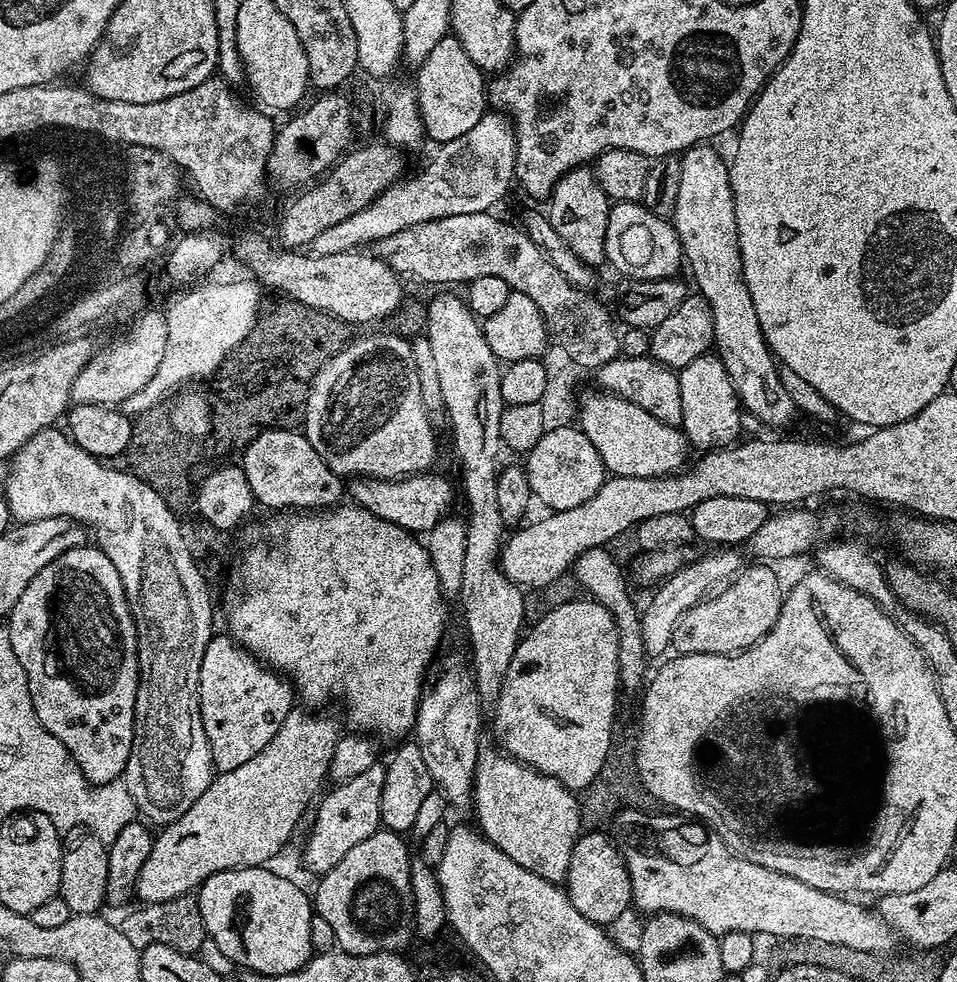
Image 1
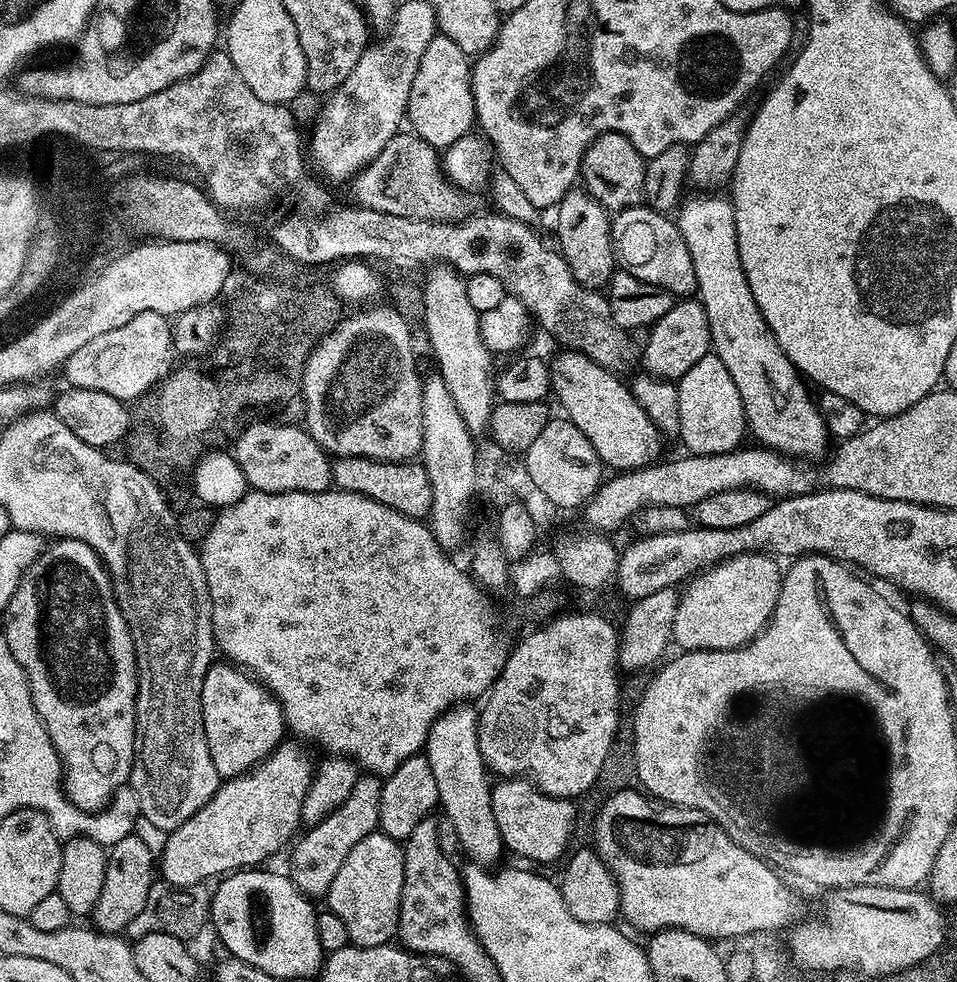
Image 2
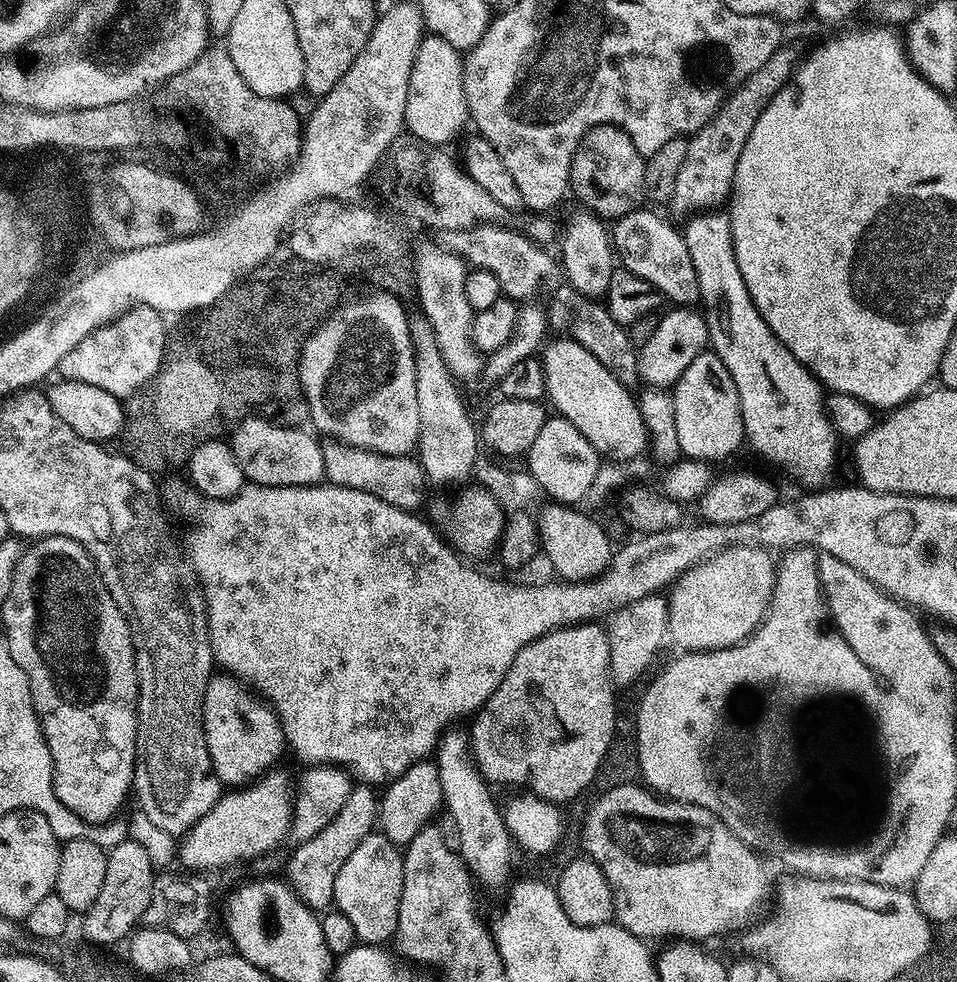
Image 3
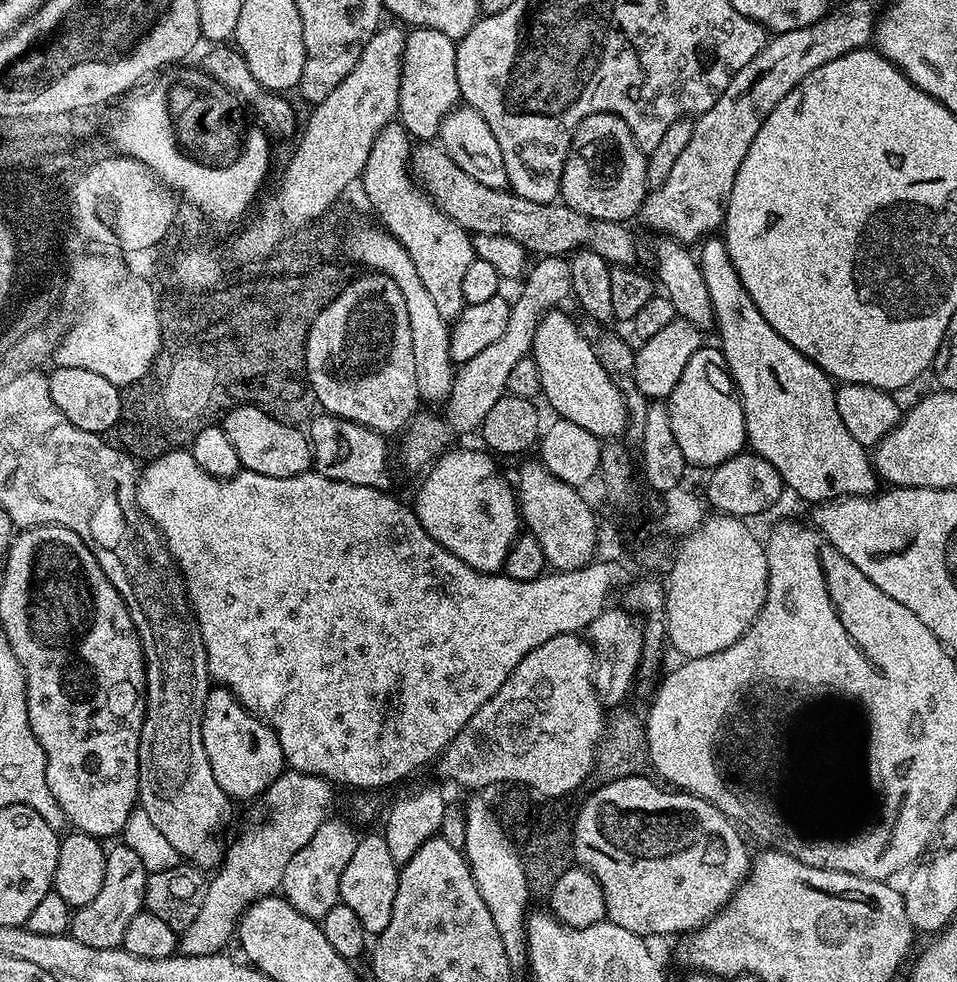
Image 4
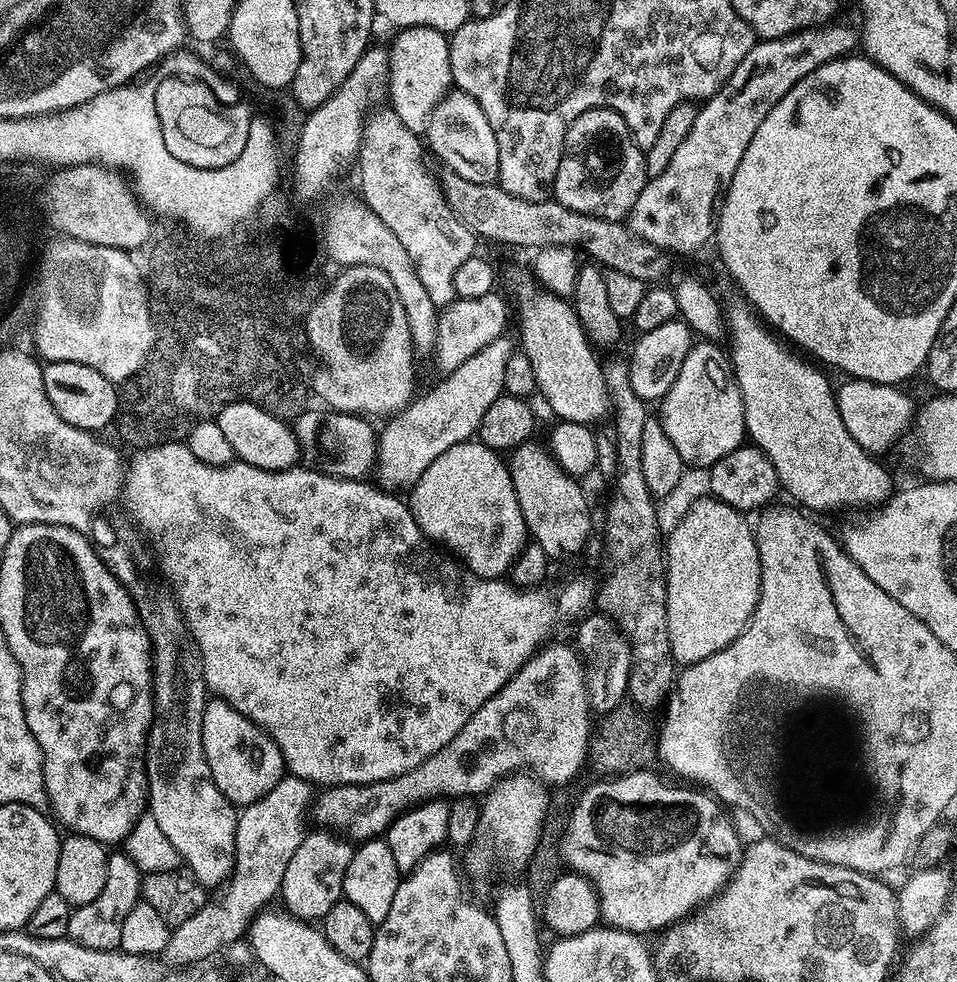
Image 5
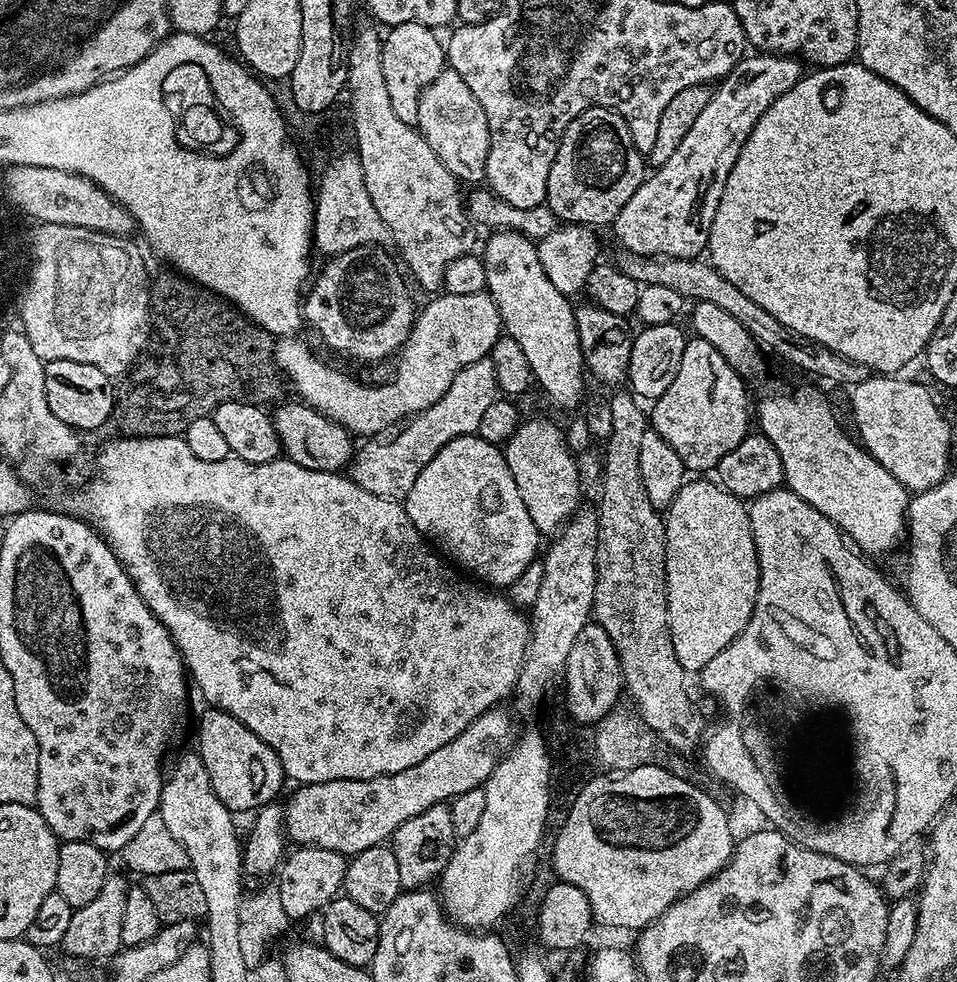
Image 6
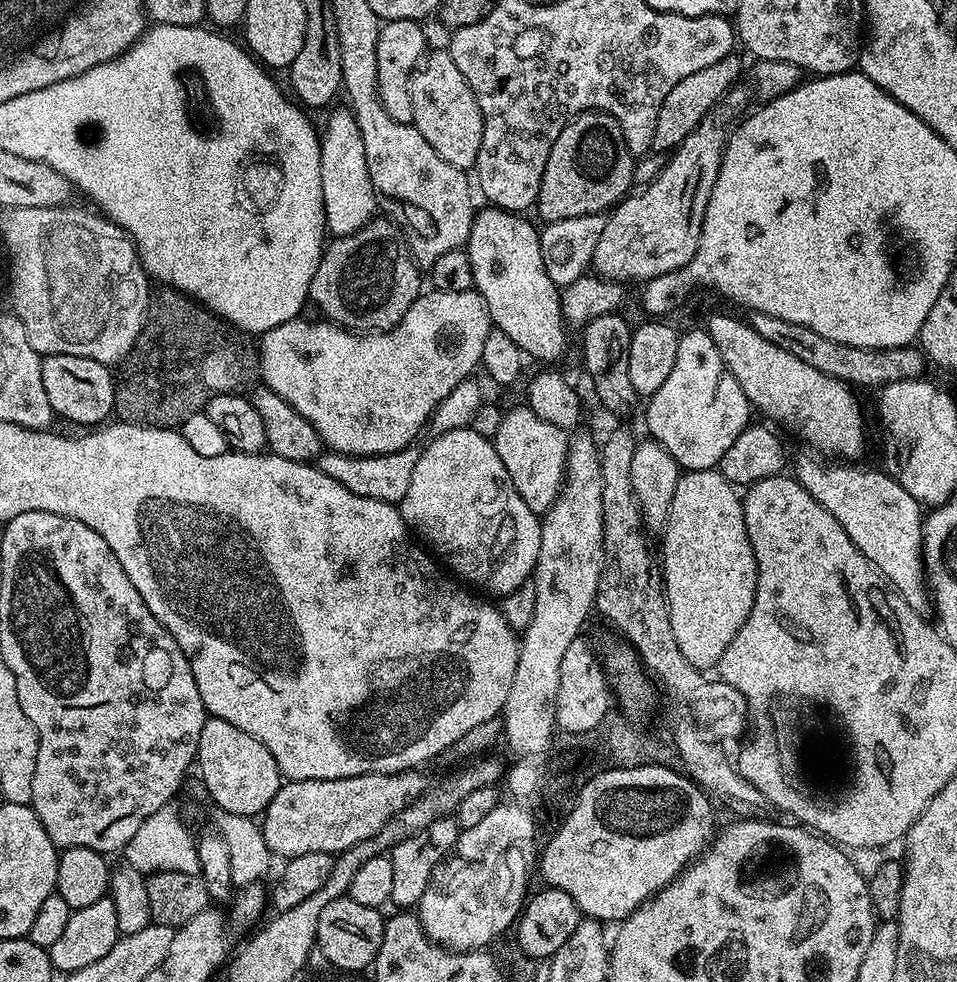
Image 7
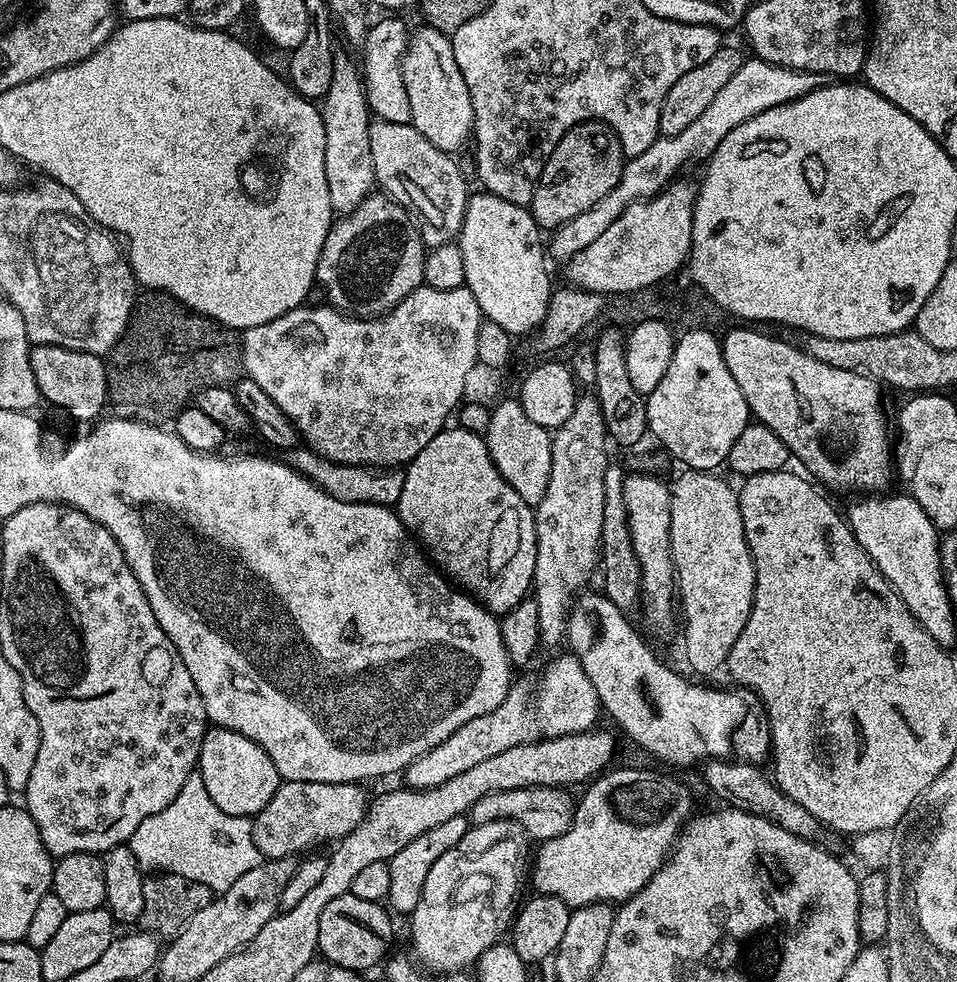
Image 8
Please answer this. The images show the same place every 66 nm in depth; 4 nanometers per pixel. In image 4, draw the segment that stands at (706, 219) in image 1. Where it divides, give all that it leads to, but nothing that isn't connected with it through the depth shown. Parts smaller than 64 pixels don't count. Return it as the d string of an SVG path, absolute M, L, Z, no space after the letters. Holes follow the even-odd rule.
M705 239L699 248L698 263L702 278L706 278L706 290L710 290L714 328L715 331L720 331L718 347L724 354L728 373L735 380L740 394L740 404L744 407L744 430L751 451L766 458L766 462L778 470L785 489L809 500L809 505L823 504L841 496L873 495L877 491L876 484L878 485L875 467L865 445L858 443L854 434L846 430L846 422L842 422L842 417L838 414L837 385L832 377L823 372L813 360L794 350L794 346L790 346L790 342L786 342L786 338L782 338L782 334L778 334L774 326L762 318L750 294L740 285L738 270L734 270L734 262L730 262L730 254L723 239Z

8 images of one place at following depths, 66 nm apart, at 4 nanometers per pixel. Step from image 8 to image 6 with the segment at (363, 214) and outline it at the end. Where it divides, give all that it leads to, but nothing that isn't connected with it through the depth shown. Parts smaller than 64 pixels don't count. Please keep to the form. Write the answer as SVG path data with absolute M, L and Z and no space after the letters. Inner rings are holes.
M369 246L331 257L316 285L307 289L302 300L307 327L312 327L330 347L356 360L395 357L412 333L412 322L416 319L418 308L412 305L409 281L401 265L395 259L392 261L384 250Z

